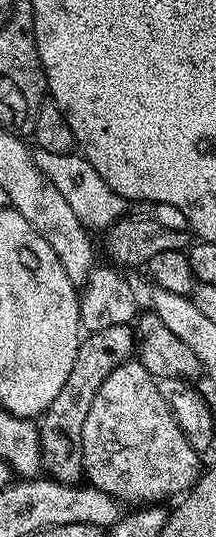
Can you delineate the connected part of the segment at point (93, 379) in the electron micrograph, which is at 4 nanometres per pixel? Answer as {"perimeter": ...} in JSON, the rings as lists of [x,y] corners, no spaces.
{"perimeter":[[[131,324],[87,332],[80,339],[77,358],[73,358],[73,370],[69,370],[65,386],[61,386],[57,398],[49,402],[49,410],[45,410],[37,420],[43,451],[43,467],[50,479],[59,480],[62,484],[79,484],[84,479],[83,435],[89,410],[97,398],[97,390],[101,390],[101,386],[113,370],[128,363],[136,352],[137,332]]]}

